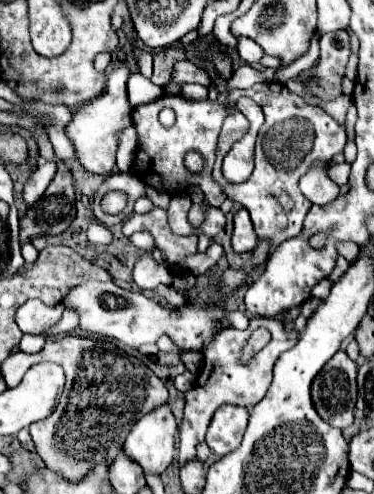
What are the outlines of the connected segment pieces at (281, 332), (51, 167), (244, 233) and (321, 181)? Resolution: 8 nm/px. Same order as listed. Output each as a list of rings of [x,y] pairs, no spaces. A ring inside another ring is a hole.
[[[251,319],[249,329],[239,331],[239,329],[225,329],[221,331],[215,341],[211,343],[211,347],[207,347],[207,351],[203,353],[203,367],[199,371],[197,383],[191,391],[185,393],[185,411],[183,411],[183,423],[181,423],[181,443],[179,443],[179,467],[183,463],[187,463],[189,459],[195,457],[195,447],[197,443],[205,441],[205,433],[209,427],[209,421],[213,417],[213,413],[221,407],[221,405],[241,405],[241,407],[253,407],[257,405],[267,389],[269,389],[269,379],[271,379],[271,369],[273,363],[277,361],[277,357],[291,349],[299,339],[299,331],[285,327],[279,319]],[[257,327],[265,327],[271,331],[271,341],[257,351],[249,361],[241,361],[241,351],[243,345],[247,343],[247,339],[251,337],[251,333]]]
[[[45,161],[37,165],[37,169],[31,173],[31,177],[25,181],[25,187],[23,187],[23,199],[27,207],[31,207],[39,199],[39,195],[45,193],[45,189],[51,183],[51,177],[55,177],[55,171],[57,167],[53,161]]]
[[[239,209],[235,213],[235,229],[233,229],[233,237],[231,237],[233,251],[235,253],[247,253],[247,251],[253,251],[257,243],[259,243],[259,237],[253,229],[249,213],[245,209]]]
[[[343,155],[339,157],[333,157],[331,161],[327,163],[313,163],[309,167],[309,171],[301,177],[299,181],[299,189],[301,193],[307,197],[307,199],[313,199],[313,203],[331,203],[337,199],[339,195],[339,187],[329,179],[327,175],[327,169],[331,165],[337,165],[343,161]]]

